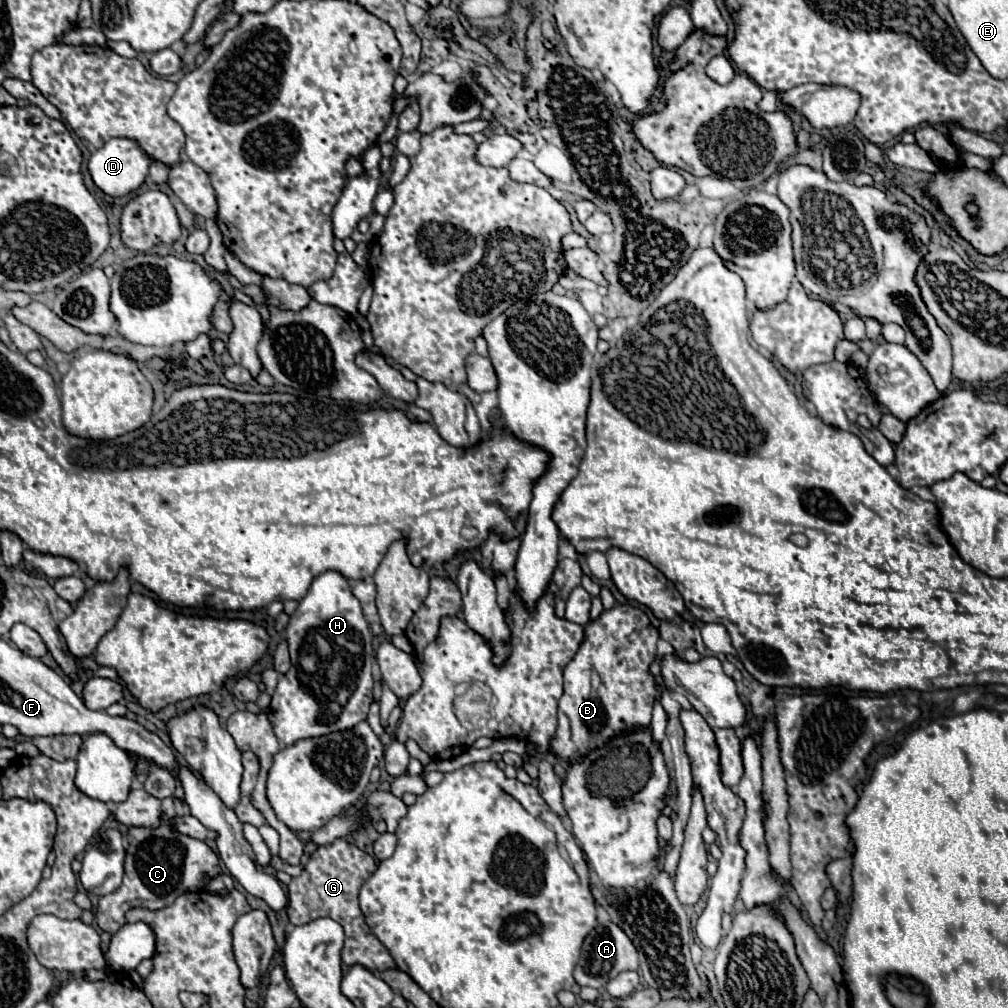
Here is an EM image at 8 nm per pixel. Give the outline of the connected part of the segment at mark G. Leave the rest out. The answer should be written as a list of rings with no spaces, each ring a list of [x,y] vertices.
[[[338,838],[328,846],[320,846],[312,856],[306,868],[298,878],[292,878],[288,884],[288,918],[292,924],[306,924],[312,920],[318,920],[322,916],[328,916],[336,920],[346,934],[344,948],[342,948],[342,962],[346,966],[362,964],[372,972],[382,972],[386,968],[394,968],[394,960],[390,952],[378,942],[378,938],[372,936],[364,914],[358,906],[358,890],[360,886],[374,874],[376,862],[372,856],[356,848],[354,844]]]

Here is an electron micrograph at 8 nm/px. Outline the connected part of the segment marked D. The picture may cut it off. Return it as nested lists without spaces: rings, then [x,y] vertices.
[[[110,138],[100,150],[96,150],[90,160],[88,160],[88,170],[92,174],[94,184],[108,196],[118,198],[118,196],[126,196],[134,190],[140,188],[140,184],[146,180],[148,176],[148,166],[150,166],[150,156],[146,156],[140,146],[134,140],[128,138]]]

